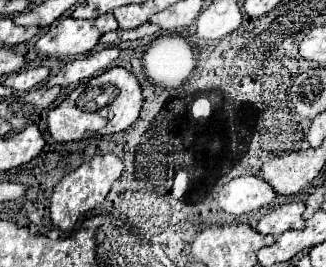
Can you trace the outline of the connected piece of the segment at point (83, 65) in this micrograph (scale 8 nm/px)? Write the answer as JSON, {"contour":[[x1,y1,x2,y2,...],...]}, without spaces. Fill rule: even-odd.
{"contour":[[112,46,112,48,104,48,100,52,92,52,88,56,70,60,68,64,62,66,62,70,58,74,48,78,46,86,64,86,66,88,74,82,88,80,88,78,104,72,108,66,112,66,118,56,120,56,120,48]]}

